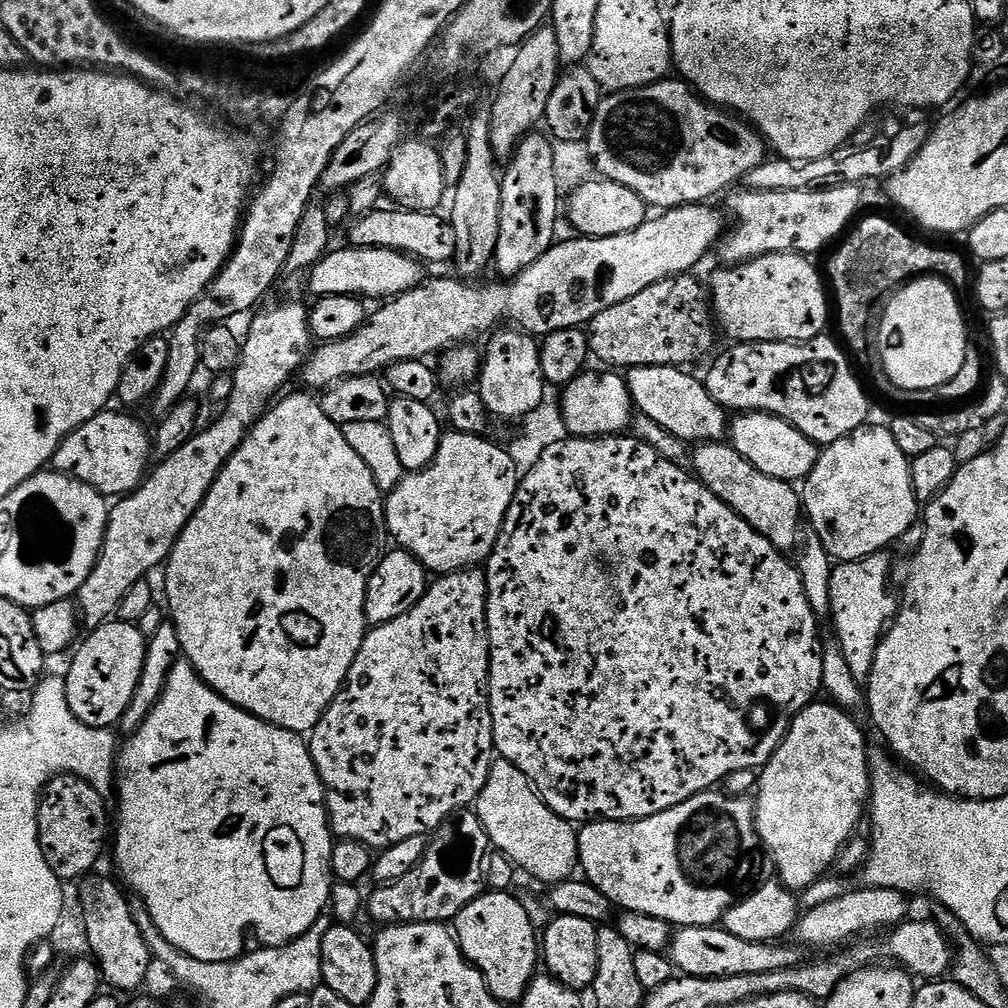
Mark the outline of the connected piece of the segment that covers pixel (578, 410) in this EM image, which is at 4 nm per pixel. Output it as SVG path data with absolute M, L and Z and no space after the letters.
M585 370L565 385L560 401L569 437L618 436L631 425L634 417L632 395L627 379L616 370Z

